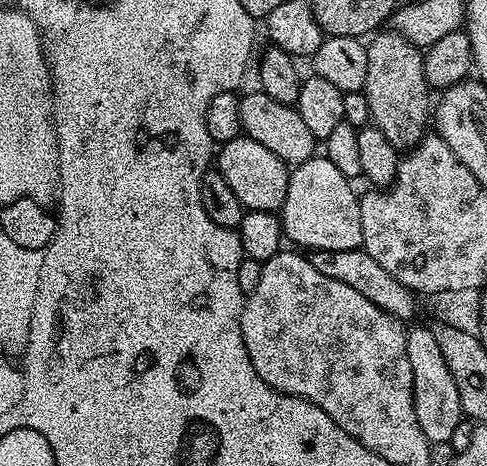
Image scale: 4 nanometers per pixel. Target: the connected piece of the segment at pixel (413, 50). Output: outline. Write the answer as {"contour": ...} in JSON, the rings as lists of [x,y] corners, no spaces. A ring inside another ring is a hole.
{"contour":[[[378,31],[367,44],[367,78],[363,91],[369,119],[383,132],[391,146],[398,150],[412,150],[421,143],[427,134],[428,128],[425,127],[431,124],[431,89],[425,81],[425,57],[422,49],[397,31],[385,31]]]}

